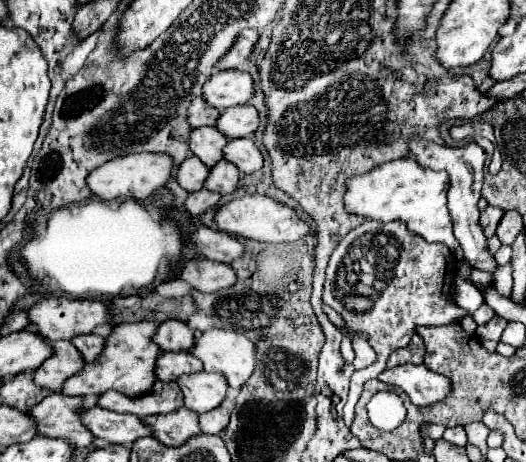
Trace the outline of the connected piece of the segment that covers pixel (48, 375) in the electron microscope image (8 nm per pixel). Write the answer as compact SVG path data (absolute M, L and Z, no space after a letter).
M54 341L52 355L34 371L34 383L60 393L62 383L82 369L84 361L70 341Z

